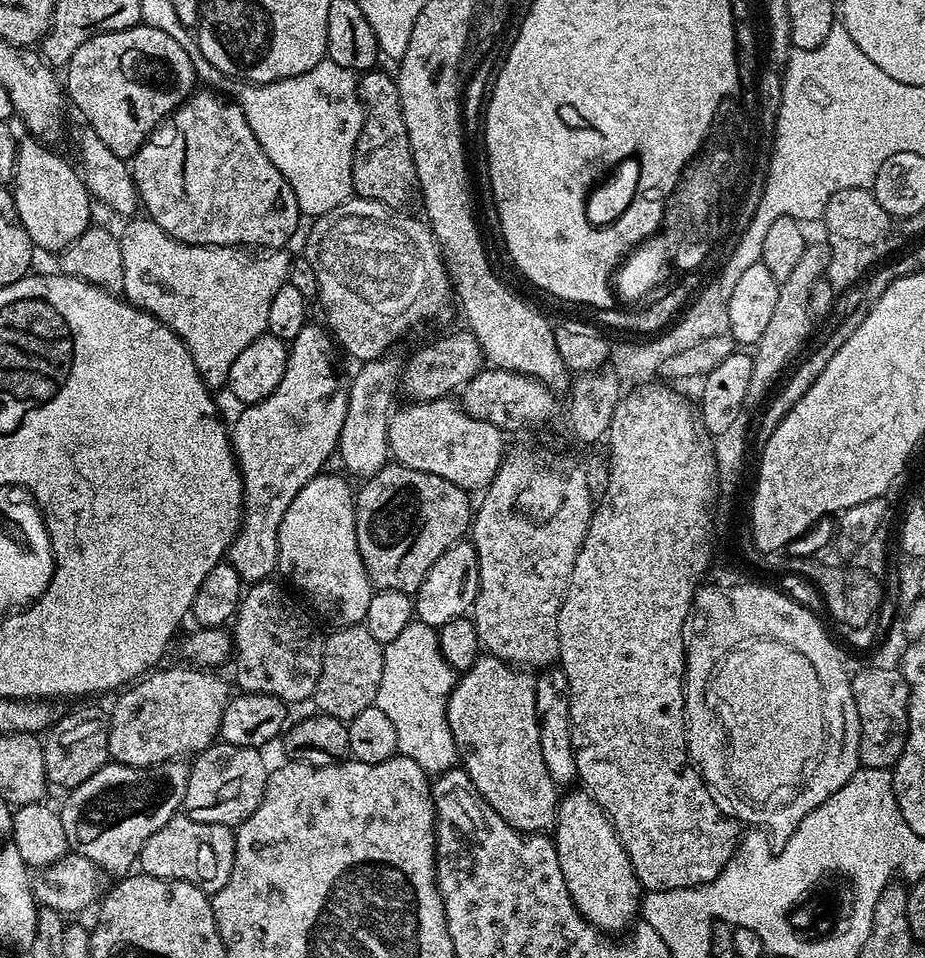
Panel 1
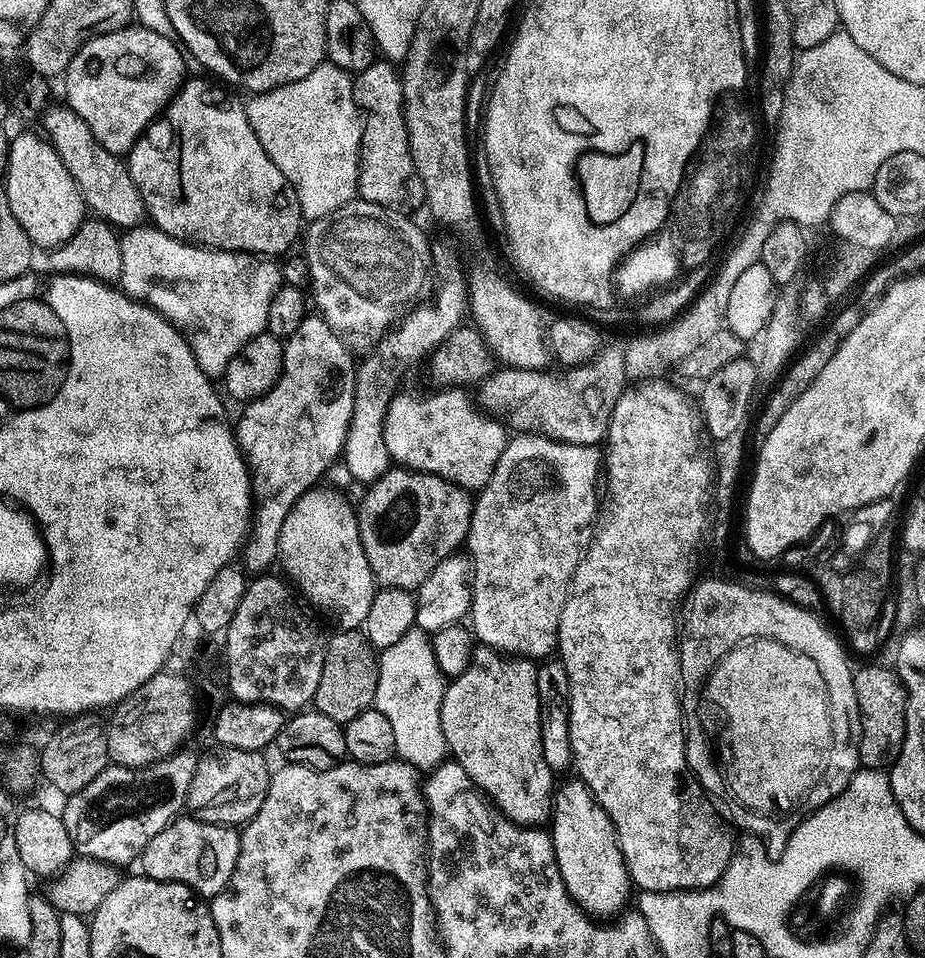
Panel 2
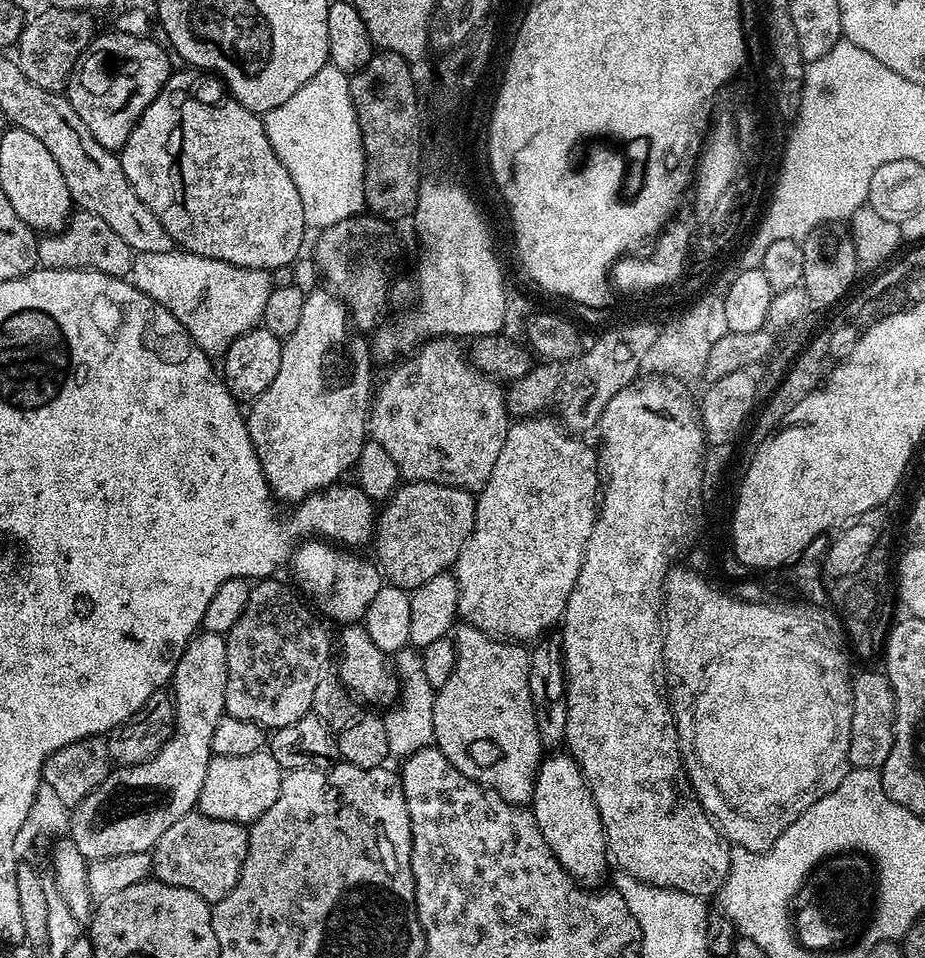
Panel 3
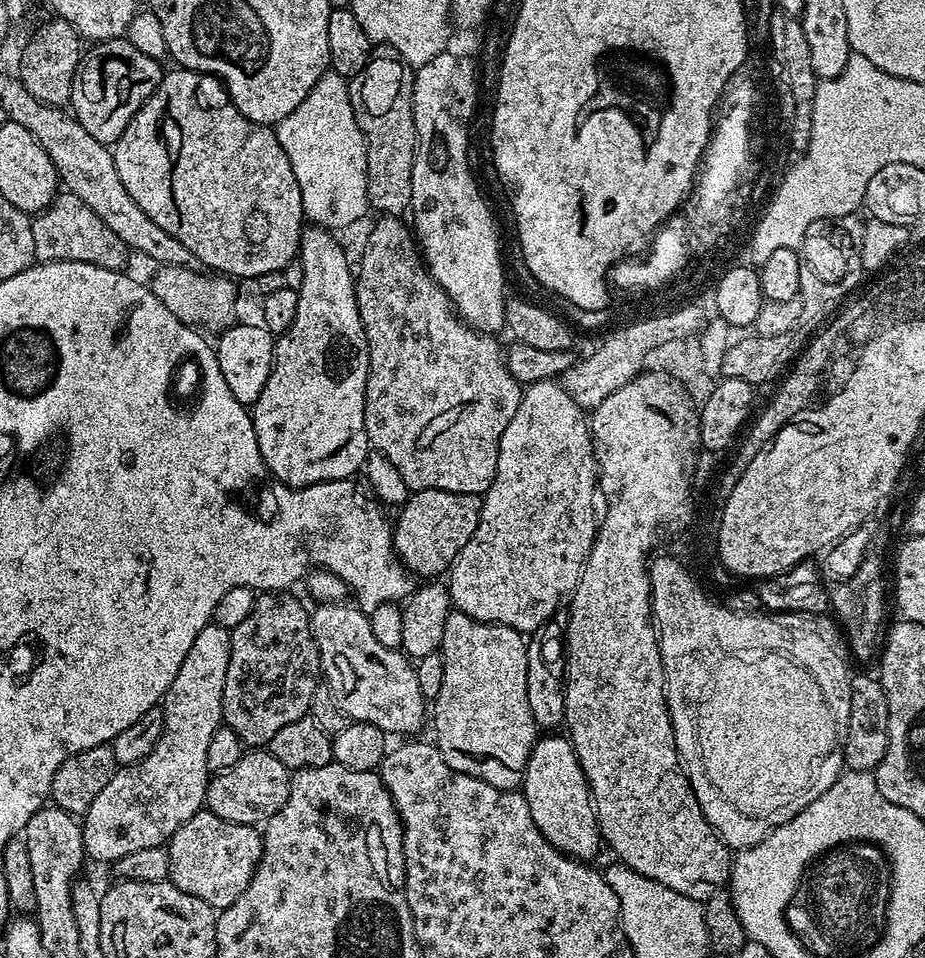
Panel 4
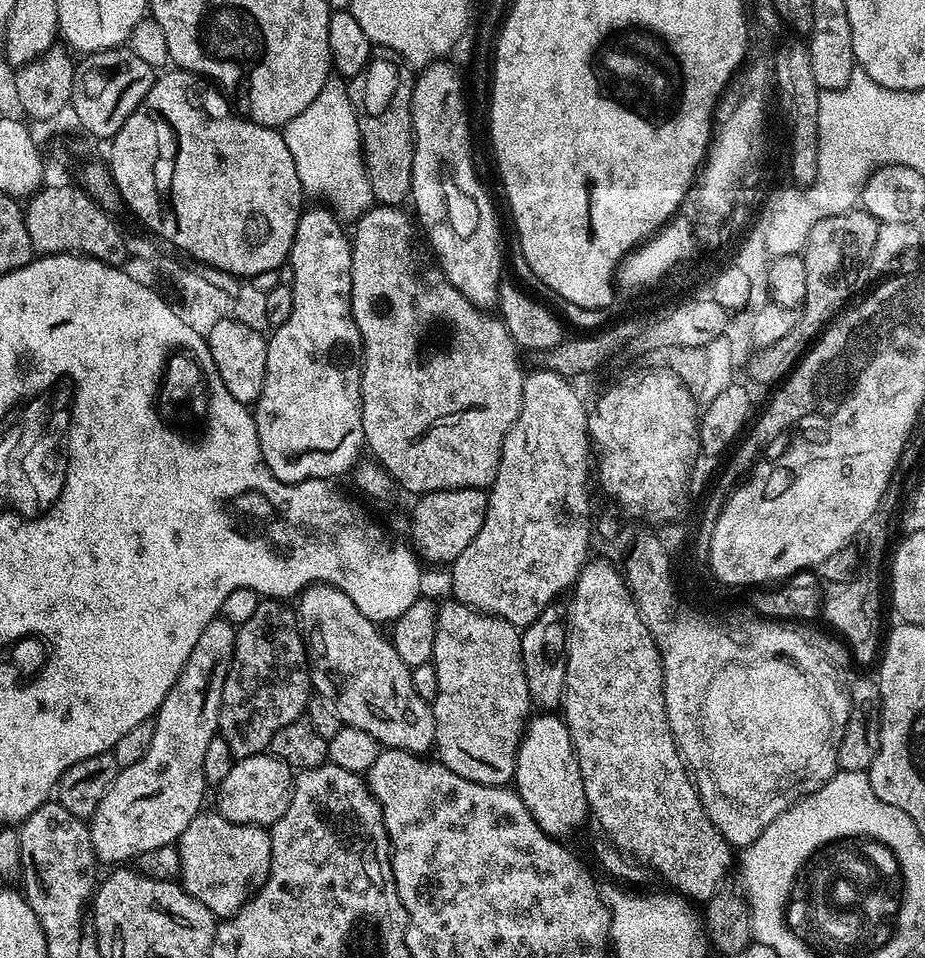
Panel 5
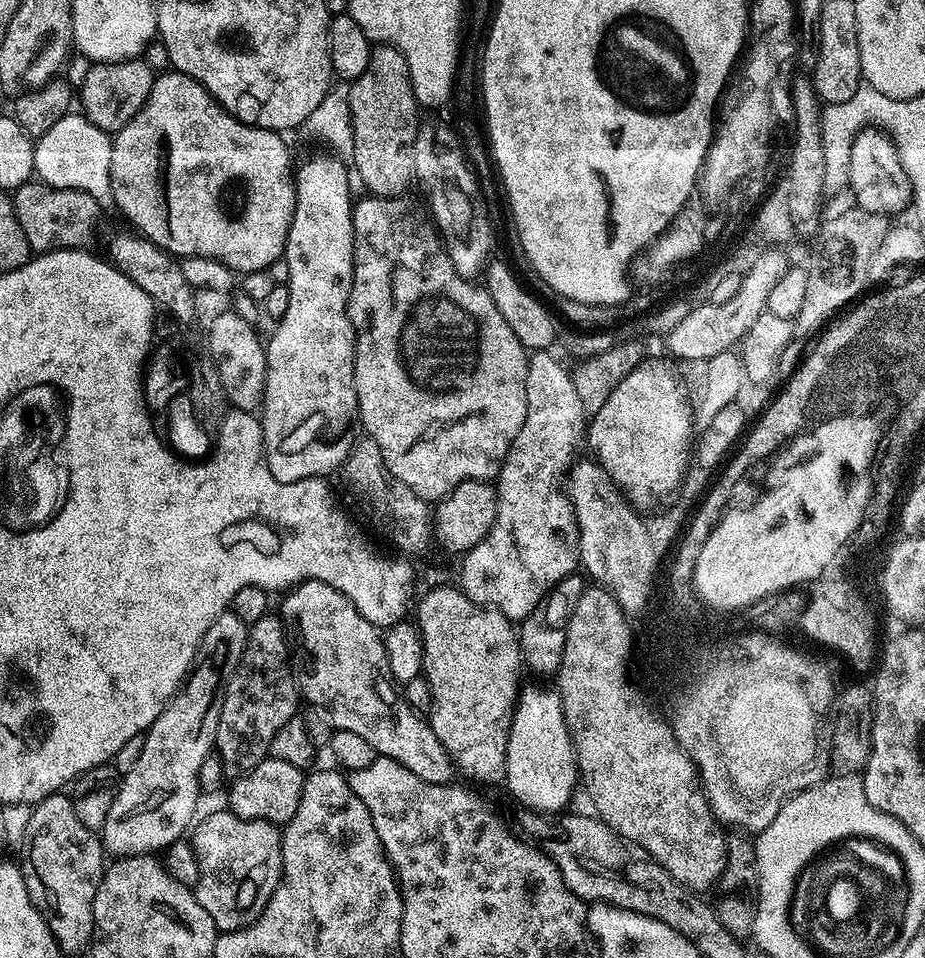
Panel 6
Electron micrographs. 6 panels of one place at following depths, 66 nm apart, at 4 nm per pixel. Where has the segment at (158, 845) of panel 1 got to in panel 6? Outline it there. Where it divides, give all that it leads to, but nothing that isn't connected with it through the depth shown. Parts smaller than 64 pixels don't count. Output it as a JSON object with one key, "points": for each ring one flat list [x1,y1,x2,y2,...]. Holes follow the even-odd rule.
{"points":[[231,810,212,812,190,832,190,843,197,862,197,878,194,885,196,901,214,918,220,932,233,932,252,924,262,914,266,902,274,894,282,876,281,829,269,820,247,820,235,816]]}

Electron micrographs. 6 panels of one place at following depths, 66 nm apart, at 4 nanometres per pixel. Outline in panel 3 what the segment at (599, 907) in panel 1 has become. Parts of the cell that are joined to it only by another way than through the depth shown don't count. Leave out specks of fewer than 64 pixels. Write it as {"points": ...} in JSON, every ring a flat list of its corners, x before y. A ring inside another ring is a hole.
{"points":[[560,754,545,755,540,761,530,811,538,830,542,830,542,838,546,838,546,846,554,850,554,858,558,858,560,865,576,879,577,884,596,886,610,865,608,839,604,837,598,806,584,778,584,771,576,761,568,754,556,755]]}

